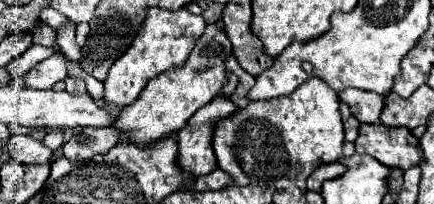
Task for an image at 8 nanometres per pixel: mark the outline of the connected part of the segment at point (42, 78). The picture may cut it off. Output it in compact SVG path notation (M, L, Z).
M53 54L51 58L39 62L27 72L27 76L23 78L23 86L35 88L35 90L47 90L47 88L53 88L55 82L65 80L65 76L67 76L65 58L61 54Z

